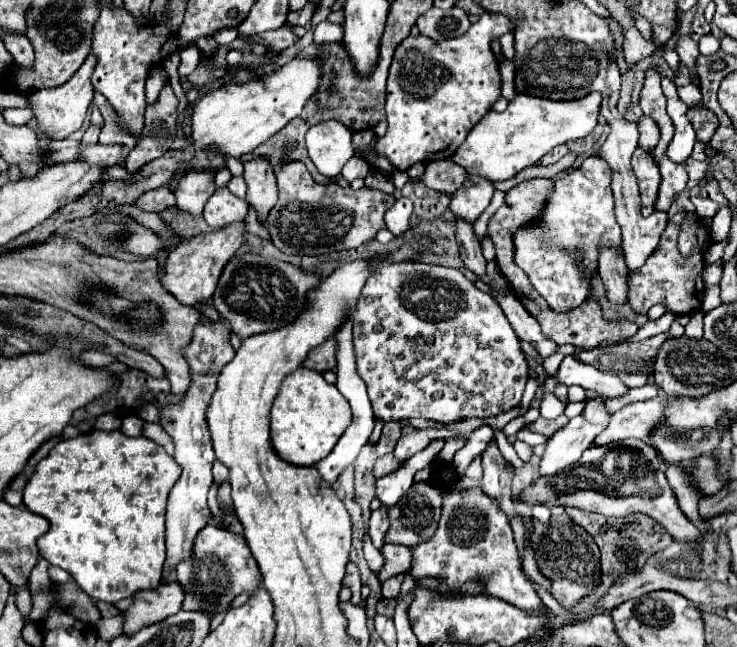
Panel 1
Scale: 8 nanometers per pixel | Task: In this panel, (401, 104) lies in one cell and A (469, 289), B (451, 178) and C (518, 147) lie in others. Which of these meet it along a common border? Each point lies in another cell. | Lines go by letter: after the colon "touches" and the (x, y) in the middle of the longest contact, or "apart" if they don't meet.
A: apart
B: touches (439, 159)
C: touches (467, 134)

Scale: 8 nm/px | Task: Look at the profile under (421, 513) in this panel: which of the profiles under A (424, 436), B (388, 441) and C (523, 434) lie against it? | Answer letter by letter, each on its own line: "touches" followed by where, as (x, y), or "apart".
A: apart
B: apart
C: apart

